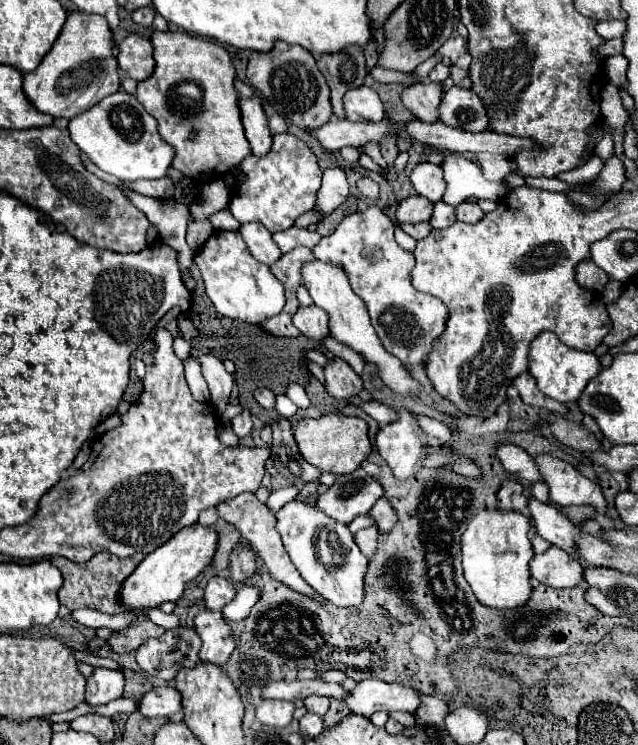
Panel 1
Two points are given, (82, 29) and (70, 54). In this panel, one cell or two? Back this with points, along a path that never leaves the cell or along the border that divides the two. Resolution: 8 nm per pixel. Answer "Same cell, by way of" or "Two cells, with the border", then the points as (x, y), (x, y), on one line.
Same cell, by way of (76, 42)

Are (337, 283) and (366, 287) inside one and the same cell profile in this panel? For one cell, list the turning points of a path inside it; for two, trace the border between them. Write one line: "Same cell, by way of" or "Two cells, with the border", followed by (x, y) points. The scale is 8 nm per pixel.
Two cells, with the border (315, 259), (327, 262), (328, 264), (338, 265), (344, 270), (352, 290), (366, 305), (372, 326), (375, 328), (382, 346), (399, 360)

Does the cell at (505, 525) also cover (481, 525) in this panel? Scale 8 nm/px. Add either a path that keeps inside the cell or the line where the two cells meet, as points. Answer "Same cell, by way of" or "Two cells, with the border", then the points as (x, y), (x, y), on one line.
Same cell, by way of (493, 526)

